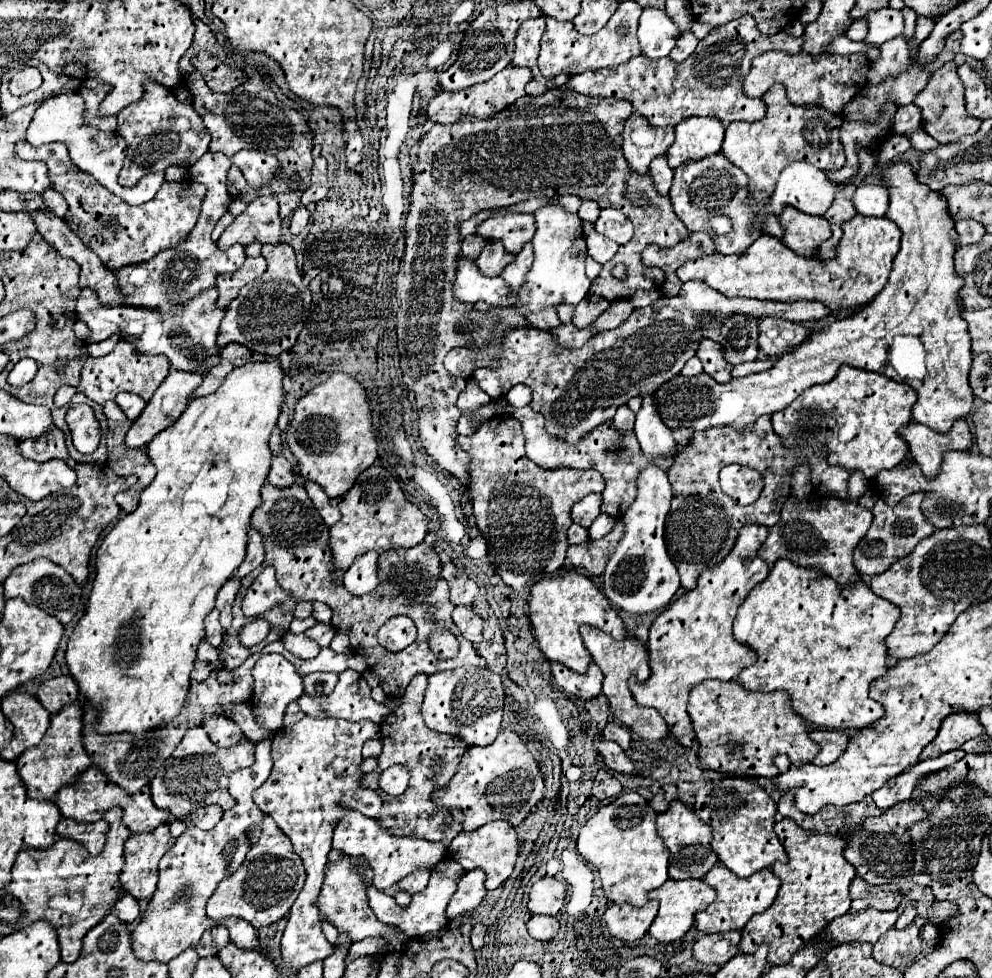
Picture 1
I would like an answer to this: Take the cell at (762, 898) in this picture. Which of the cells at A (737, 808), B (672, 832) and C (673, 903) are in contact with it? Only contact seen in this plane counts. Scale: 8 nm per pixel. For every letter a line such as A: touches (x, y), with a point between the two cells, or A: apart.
A: touches (740, 876)
B: touches (709, 869)
C: touches (710, 904)

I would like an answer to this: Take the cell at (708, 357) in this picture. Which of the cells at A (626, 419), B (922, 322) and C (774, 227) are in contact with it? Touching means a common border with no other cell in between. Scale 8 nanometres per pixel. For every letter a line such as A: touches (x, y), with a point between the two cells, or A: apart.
A: apart
B: touches (715, 379)
C: apart

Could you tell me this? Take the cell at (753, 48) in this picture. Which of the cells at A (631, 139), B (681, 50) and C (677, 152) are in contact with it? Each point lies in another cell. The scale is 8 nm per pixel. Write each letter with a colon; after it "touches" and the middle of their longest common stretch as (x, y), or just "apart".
A: touches (648, 120)
B: touches (687, 57)
C: touches (702, 116)

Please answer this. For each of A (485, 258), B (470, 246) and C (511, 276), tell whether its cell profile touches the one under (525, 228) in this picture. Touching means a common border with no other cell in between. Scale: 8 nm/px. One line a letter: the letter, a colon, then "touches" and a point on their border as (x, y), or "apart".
A: touches (502, 245)
B: touches (481, 236)
C: touches (522, 247)

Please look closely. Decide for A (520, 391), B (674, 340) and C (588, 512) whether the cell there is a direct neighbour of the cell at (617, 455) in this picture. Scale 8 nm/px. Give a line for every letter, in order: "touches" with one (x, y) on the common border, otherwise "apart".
A: touches (517, 407)
B: touches (559, 437)
C: touches (601, 503)

